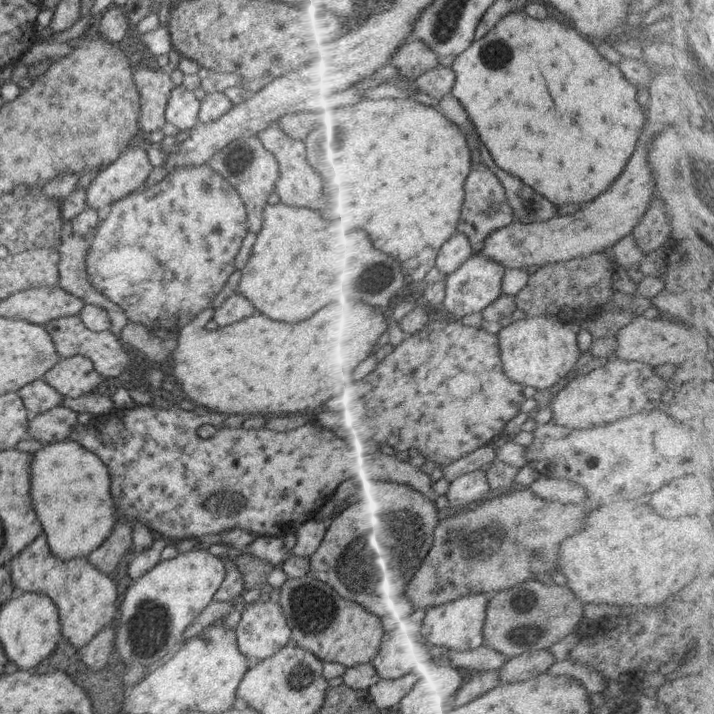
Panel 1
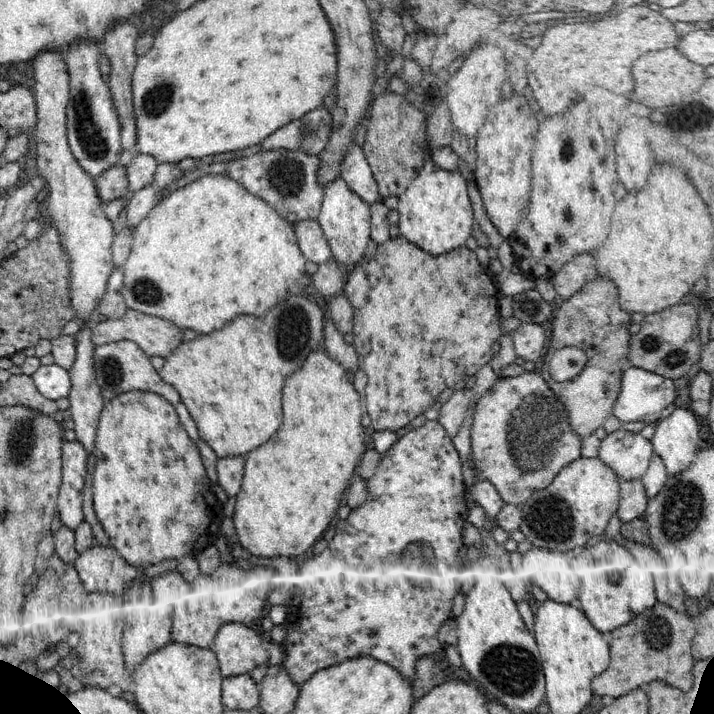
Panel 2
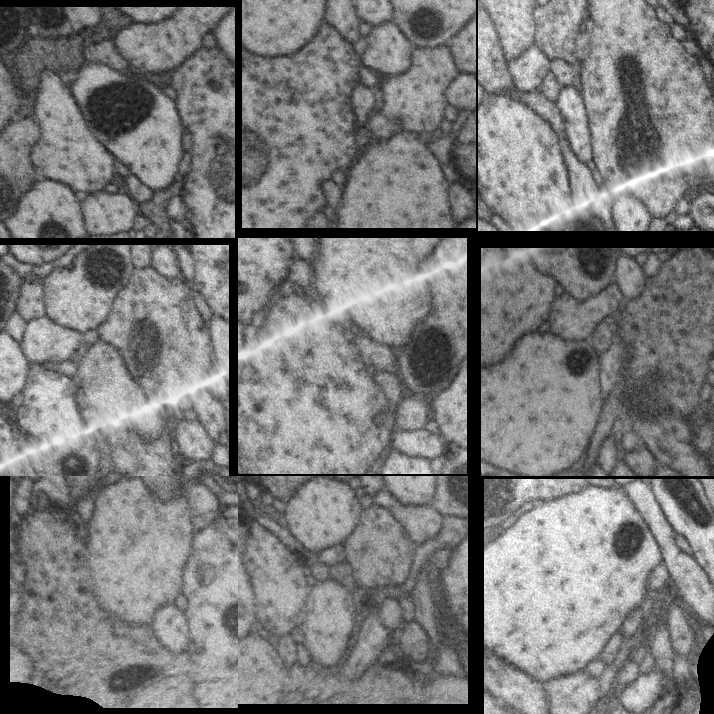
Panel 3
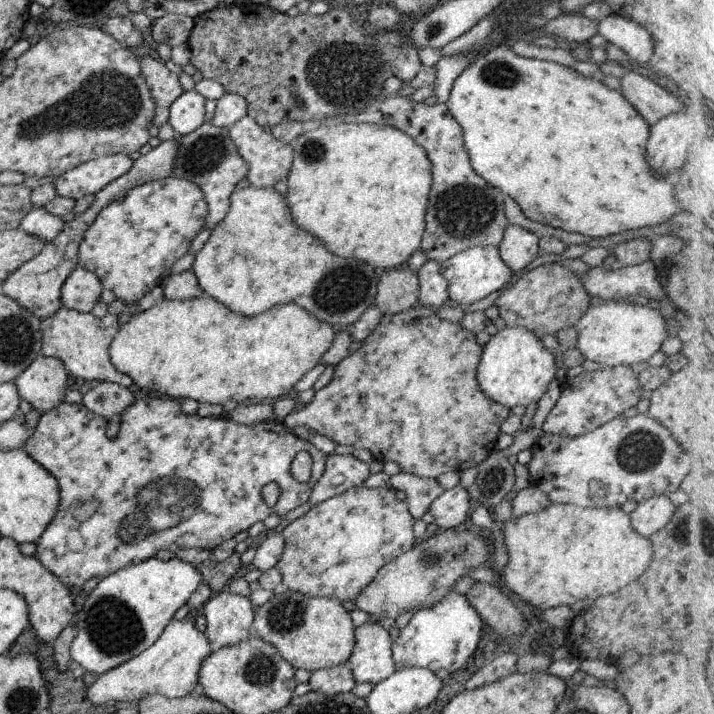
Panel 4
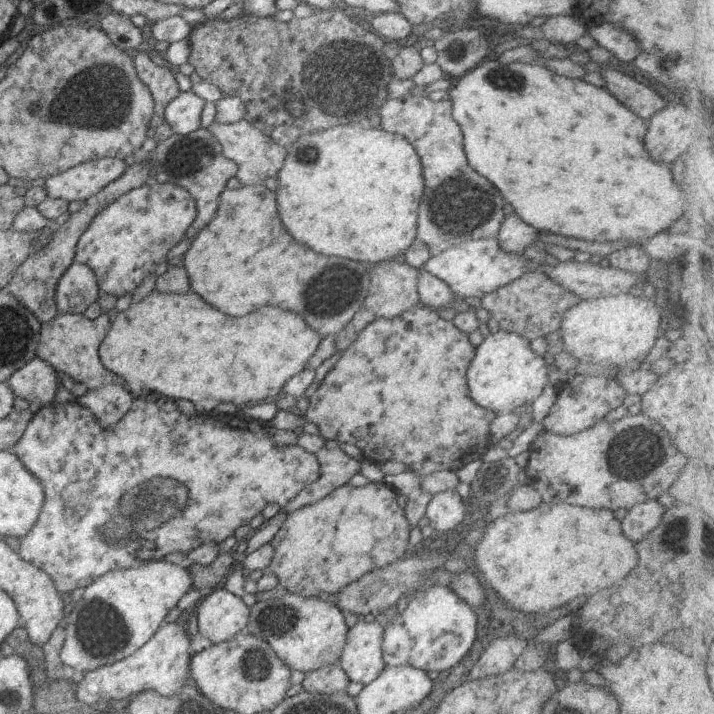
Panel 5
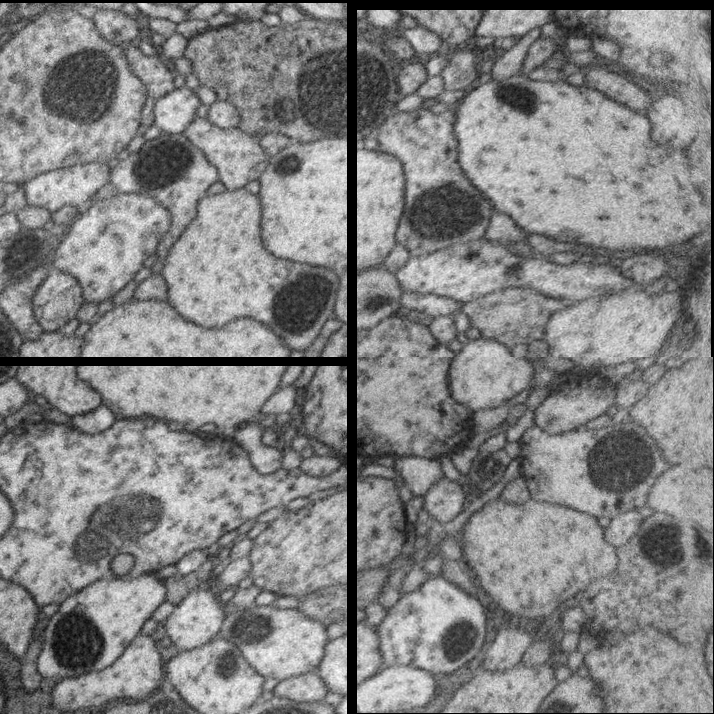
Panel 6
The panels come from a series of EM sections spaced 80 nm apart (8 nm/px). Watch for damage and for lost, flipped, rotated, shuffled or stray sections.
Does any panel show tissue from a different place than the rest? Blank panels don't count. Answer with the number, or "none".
none

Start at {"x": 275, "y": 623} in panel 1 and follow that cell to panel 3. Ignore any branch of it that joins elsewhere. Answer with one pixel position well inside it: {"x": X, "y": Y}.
{"x": 105, "y": 212}

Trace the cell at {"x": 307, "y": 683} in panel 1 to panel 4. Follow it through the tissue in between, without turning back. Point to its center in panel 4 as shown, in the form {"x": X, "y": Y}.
{"x": 253, "y": 679}

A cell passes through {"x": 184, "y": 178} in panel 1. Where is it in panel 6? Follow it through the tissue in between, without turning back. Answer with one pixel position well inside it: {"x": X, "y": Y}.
{"x": 106, "y": 247}

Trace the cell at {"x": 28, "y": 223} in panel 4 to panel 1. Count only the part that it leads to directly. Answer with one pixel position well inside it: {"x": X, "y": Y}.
{"x": 73, "y": 279}

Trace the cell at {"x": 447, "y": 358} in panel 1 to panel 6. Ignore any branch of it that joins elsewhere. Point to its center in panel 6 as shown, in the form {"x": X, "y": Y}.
{"x": 383, "y": 386}

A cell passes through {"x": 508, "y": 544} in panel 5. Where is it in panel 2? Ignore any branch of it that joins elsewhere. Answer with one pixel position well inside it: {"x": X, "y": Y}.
{"x": 659, "y": 247}

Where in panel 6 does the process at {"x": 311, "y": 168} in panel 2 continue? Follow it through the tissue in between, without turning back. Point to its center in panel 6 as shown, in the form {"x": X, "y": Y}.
{"x": 439, "y": 214}

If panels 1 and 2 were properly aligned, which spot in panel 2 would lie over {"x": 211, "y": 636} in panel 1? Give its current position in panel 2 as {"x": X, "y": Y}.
{"x": 544, "y": 617}

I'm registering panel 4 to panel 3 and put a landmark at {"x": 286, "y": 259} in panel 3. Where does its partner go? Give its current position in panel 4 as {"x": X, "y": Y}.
{"x": 272, "y": 425}

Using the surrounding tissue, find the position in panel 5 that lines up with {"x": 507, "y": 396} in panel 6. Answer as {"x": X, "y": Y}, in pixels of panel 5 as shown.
{"x": 515, "y": 402}

